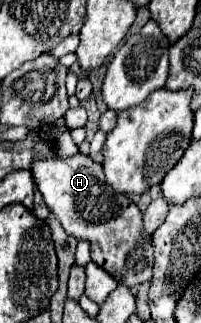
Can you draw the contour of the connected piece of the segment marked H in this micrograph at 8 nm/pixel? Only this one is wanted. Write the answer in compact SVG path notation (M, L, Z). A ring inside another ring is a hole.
M76 154L72 158L46 158L34 162L32 174L46 206L60 220L62 228L76 240L90 242L92 262L130 288L152 278L152 236L140 232L142 212L128 196L114 192L112 186L106 184L98 162L86 154Z

